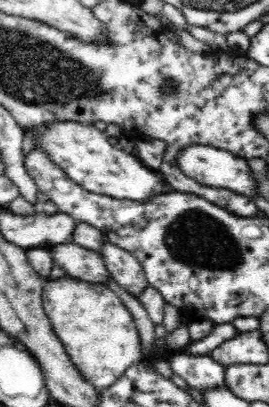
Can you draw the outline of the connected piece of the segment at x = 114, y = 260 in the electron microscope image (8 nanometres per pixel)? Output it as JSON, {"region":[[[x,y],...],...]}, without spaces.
{"region":[[[105,241],[101,256],[111,278],[130,295],[138,297],[141,291],[149,286],[141,263],[132,253]]]}

